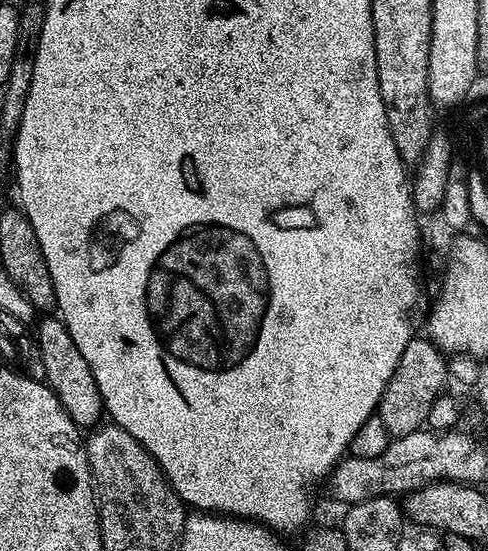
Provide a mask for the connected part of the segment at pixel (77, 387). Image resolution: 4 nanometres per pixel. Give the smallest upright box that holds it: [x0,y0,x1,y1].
[37,317,105,428]

